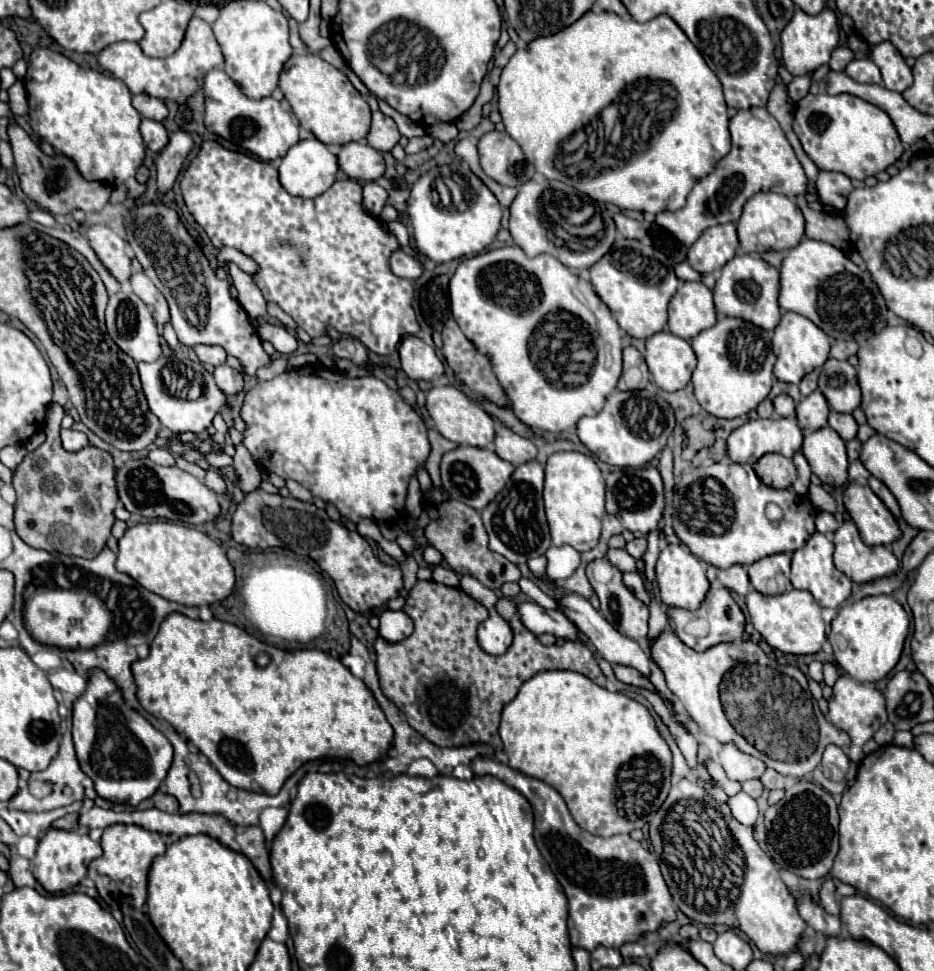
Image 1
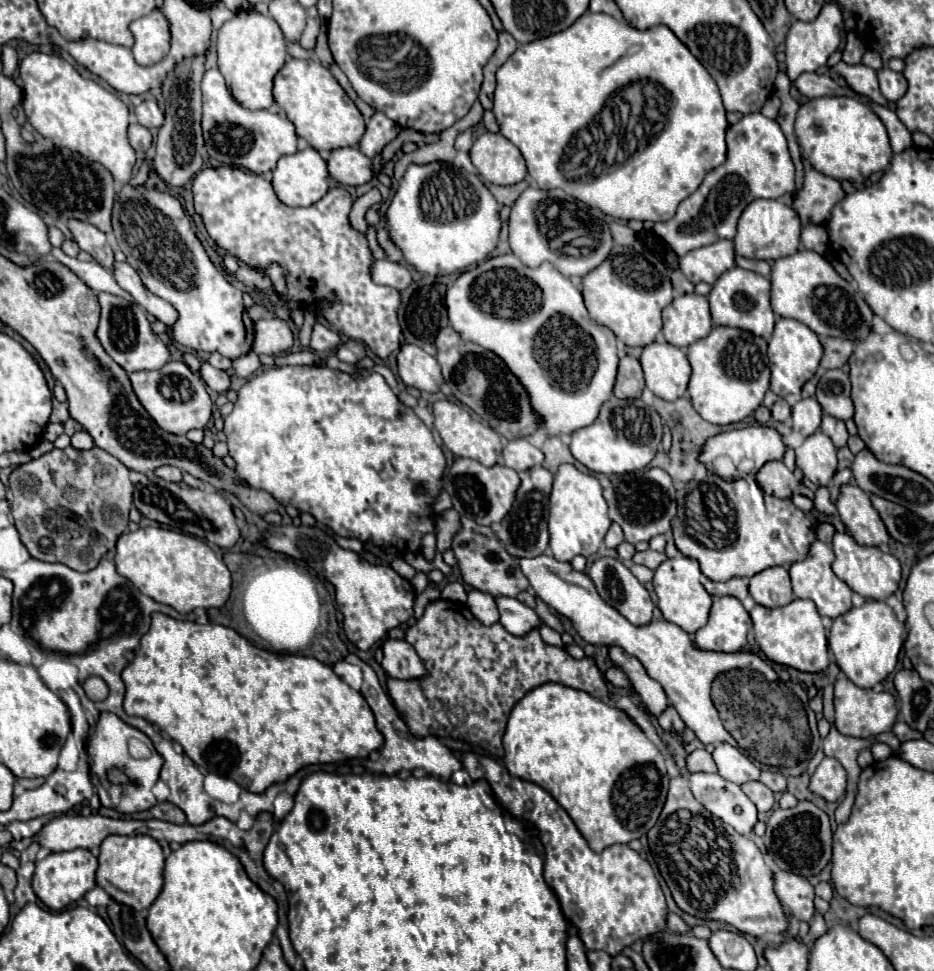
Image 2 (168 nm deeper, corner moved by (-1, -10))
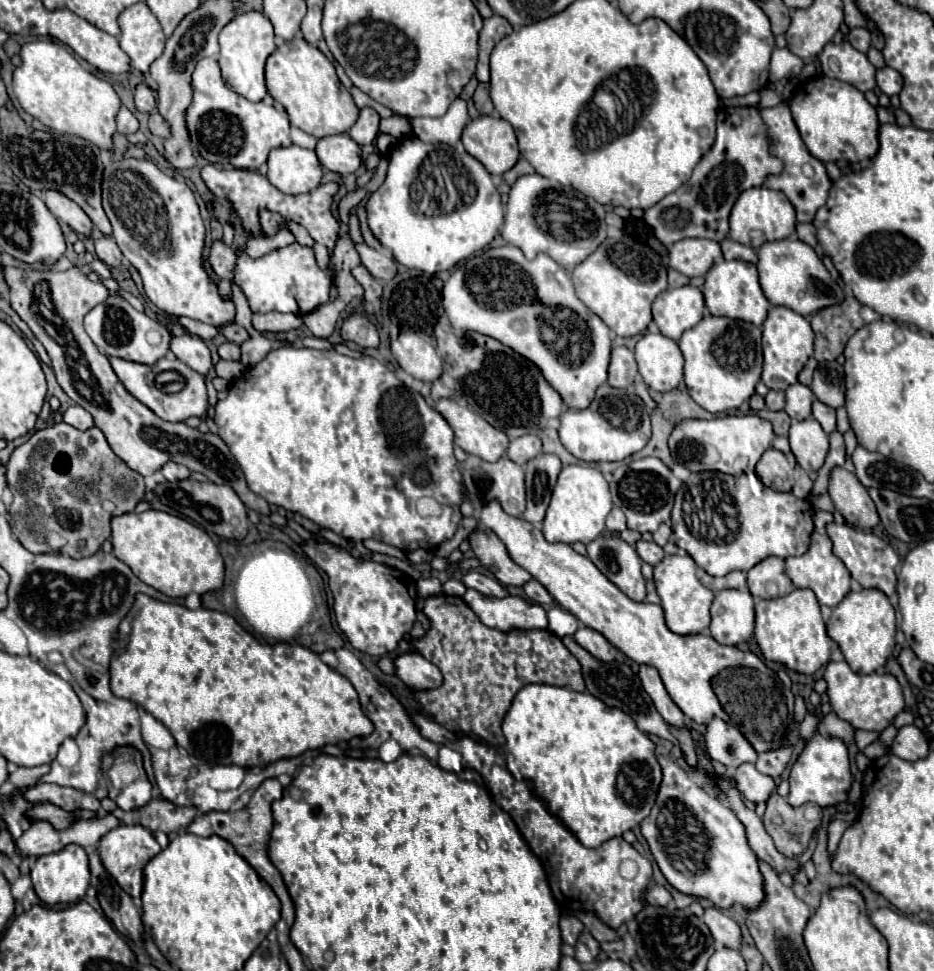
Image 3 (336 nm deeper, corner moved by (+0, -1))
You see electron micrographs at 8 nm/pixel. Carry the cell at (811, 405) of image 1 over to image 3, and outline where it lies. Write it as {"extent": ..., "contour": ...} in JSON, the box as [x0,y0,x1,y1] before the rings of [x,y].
{"extent":[785,383,815,421],"contour":[[[795,383],[785,393],[787,393],[787,403],[785,403],[787,415],[791,419],[797,419],[797,421],[809,419],[811,417],[811,407],[813,407],[813,401],[815,401],[813,391],[809,387],[801,385],[801,383]]]}

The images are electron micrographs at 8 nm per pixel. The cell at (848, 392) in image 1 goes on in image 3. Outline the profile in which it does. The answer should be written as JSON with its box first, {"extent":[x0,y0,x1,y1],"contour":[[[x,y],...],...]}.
{"extent":[811,361,845,409],"contour":[[[837,361],[821,363],[815,369],[811,389],[813,389],[815,397],[821,403],[825,403],[825,405],[829,405],[833,409],[845,405],[845,375],[843,375],[843,367]]]}

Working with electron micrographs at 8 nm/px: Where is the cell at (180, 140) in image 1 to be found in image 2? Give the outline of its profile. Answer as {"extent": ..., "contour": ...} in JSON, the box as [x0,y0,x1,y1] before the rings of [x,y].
{"extent":[154,54,206,186],"contour":[[[204,54],[194,56],[194,58],[184,58],[162,80],[160,90],[164,98],[164,124],[158,130],[154,168],[158,176],[170,186],[184,186],[202,168],[200,150],[204,148],[204,138],[202,138],[202,128],[200,128],[200,118],[202,118],[200,82],[204,74],[204,64],[206,64]]]}

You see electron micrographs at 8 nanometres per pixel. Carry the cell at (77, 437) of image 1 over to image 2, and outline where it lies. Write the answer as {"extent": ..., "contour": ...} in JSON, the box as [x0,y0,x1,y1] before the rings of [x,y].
{"extent":[72,430,94,450],"contour":[[[78,430],[72,436],[72,446],[78,448],[78,450],[90,450],[94,446],[94,440],[86,430]]]}

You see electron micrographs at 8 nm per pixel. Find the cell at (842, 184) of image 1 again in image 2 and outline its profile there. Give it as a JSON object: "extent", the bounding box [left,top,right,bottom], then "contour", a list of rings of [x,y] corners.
{"extent":[792,158,844,226],"contour":[[[802,158],[804,164],[804,182],[802,188],[792,192],[792,208],[802,220],[802,226],[806,222],[812,224],[826,224],[830,218],[830,210],[834,204],[838,204],[844,198],[844,190],[840,188],[840,182],[824,176],[822,172],[816,172],[806,158]]]}

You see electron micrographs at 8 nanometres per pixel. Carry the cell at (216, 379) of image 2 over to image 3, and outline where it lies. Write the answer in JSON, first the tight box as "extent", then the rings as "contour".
{"extent":[171,335,213,375],"contour":[[[183,335],[183,337],[173,337],[171,339],[171,351],[177,355],[179,361],[187,363],[191,369],[195,369],[201,375],[207,375],[213,369],[213,359],[203,343],[203,339],[195,335]]]}

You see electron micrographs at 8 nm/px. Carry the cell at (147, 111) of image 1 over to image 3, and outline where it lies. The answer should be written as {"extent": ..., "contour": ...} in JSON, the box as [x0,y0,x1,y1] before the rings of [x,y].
{"extent":[135,85,157,113],"contour":[[[139,85],[137,87],[137,91],[135,91],[135,105],[143,113],[151,113],[157,107],[155,95],[153,95],[153,91],[147,85]]]}

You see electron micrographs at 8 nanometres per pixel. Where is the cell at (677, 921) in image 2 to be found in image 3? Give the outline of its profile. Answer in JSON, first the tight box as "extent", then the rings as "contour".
{"extent":[645,883,673,907],"contour":[[[653,883],[653,885],[647,889],[647,893],[645,893],[645,901],[647,901],[649,905],[667,907],[667,905],[673,901],[673,897],[671,897],[671,893],[669,893],[665,887],[659,887],[657,883]]]}

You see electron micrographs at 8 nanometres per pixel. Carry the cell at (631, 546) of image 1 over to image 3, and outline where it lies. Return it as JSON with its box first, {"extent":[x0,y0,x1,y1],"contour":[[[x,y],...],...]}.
{"extent":[635,541,665,565],"contour":[[[637,541],[635,543],[635,551],[649,565],[655,565],[655,563],[659,563],[665,557],[663,549],[657,543],[653,543],[653,541]]]}

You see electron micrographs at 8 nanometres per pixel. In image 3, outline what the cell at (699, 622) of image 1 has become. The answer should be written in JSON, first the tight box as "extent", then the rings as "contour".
{"extent":[711,591,755,645],"contour":[[[719,591],[711,605],[711,637],[723,645],[737,645],[753,635],[755,613],[749,591]]]}

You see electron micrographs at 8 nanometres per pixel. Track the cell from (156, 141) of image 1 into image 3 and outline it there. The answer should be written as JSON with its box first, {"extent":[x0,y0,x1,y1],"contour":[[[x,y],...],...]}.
{"extent":[117,107,139,135],"contour":[[[121,107],[117,115],[117,131],[123,135],[131,135],[137,133],[137,129],[139,129],[139,121],[135,119],[135,115],[127,107]]]}

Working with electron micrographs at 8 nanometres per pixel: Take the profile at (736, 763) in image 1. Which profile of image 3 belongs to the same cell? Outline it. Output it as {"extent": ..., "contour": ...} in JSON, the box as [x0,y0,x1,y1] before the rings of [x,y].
{"extent":[705,719,757,771],"contour":[[[713,719],[705,733],[707,753],[715,763],[725,765],[729,771],[737,769],[741,763],[755,763],[757,753],[743,733],[721,719]]]}

